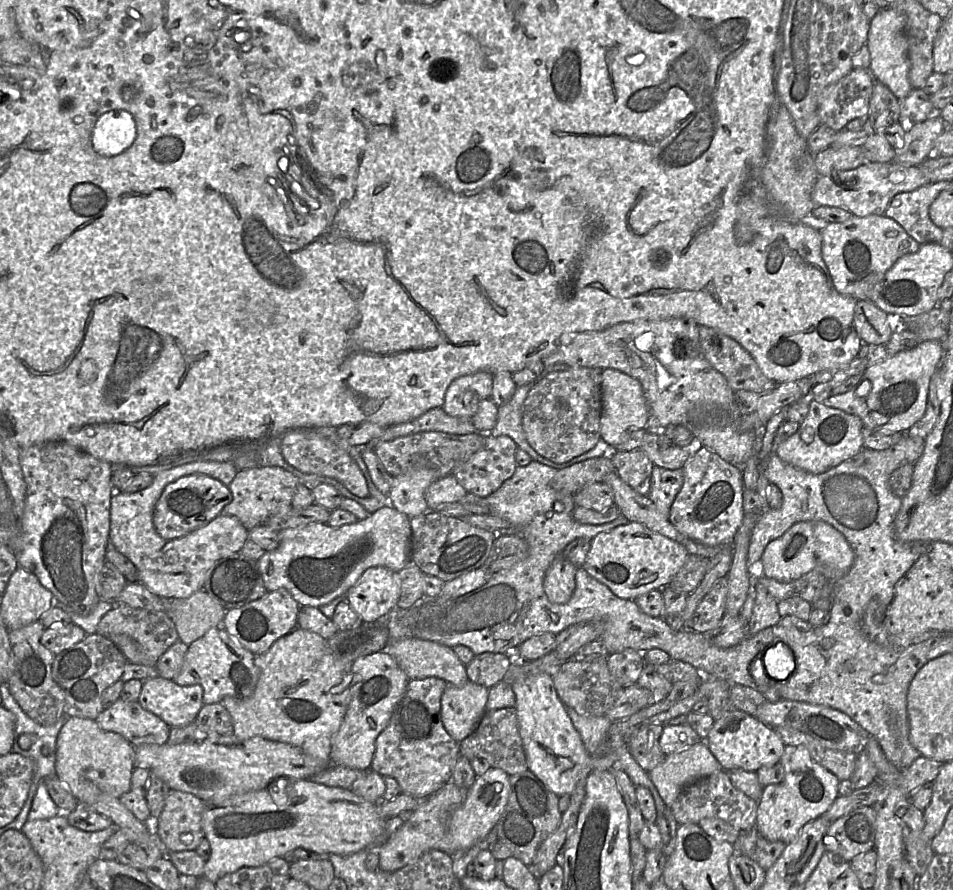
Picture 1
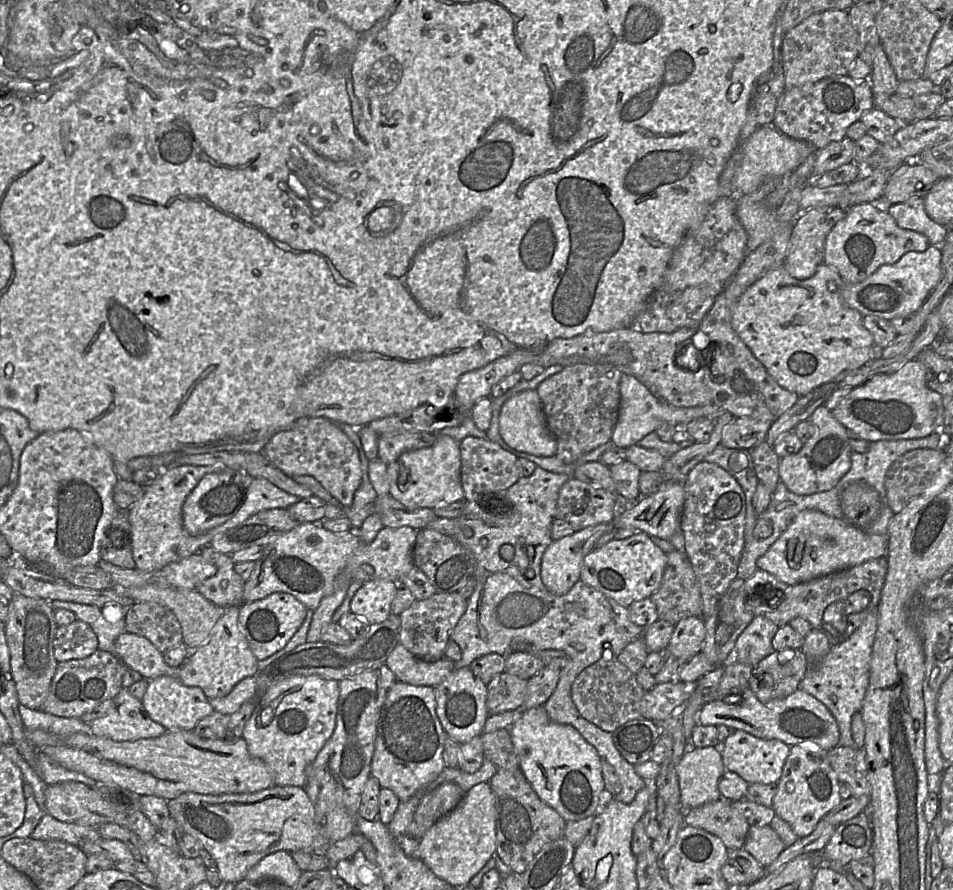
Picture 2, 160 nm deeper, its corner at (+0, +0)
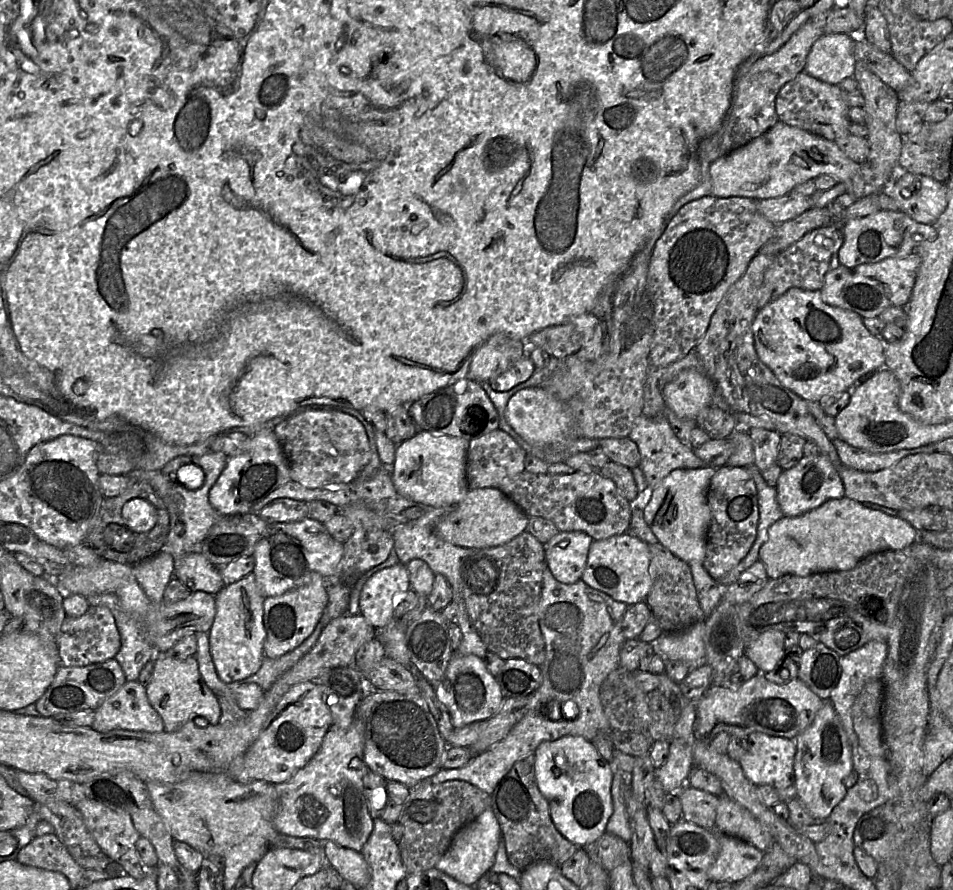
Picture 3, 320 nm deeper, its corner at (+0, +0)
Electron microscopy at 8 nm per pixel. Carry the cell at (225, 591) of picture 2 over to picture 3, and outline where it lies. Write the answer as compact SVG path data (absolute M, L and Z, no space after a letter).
M200 551L192 552L179 559L174 577L191 591L218 594L225 582L218 567L214 566Z

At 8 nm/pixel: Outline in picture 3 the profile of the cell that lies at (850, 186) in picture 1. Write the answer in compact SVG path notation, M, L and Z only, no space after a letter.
M794 191L787 195L758 201L760 212L774 224L791 220L812 208L809 196Z

